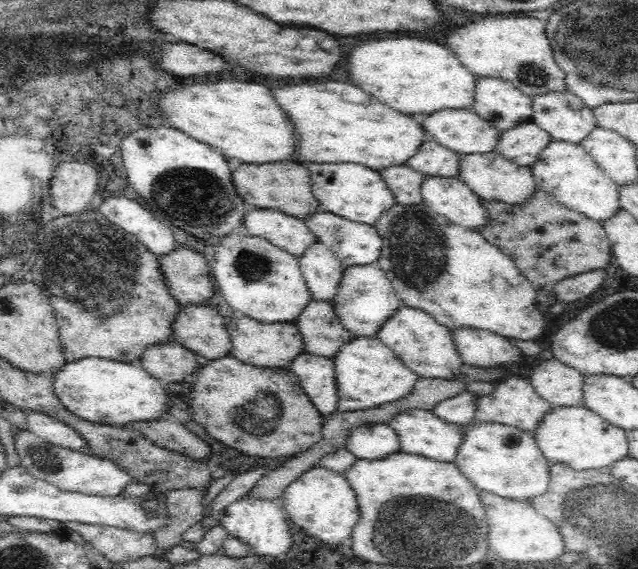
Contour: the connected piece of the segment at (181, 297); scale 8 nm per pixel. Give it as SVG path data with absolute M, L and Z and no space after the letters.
M176 248L160 255L158 263L167 291L180 305L218 301L208 261L197 252Z

